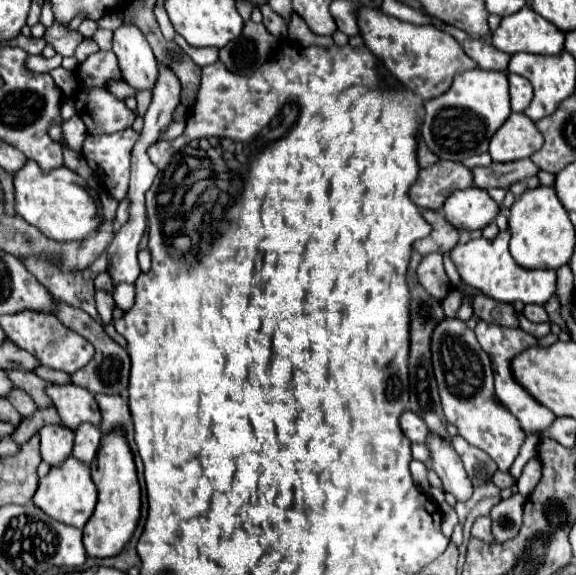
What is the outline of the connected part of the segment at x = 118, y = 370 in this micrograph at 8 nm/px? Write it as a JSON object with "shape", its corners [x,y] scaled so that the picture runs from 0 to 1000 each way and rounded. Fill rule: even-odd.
{"shape":[[[118,529],[101,532],[101,557],[108,563],[115,563],[118,570],[132,574],[135,581],[142,581],[167,605],[163,623],[142,643],[125,650],[125,664],[139,664],[139,671],[156,678],[160,685],[198,685],[198,689],[215,685],[219,675],[222,675],[222,647],[226,647],[226,619],[222,619],[222,612],[181,577],[174,560],[160,557],[139,536],[128,536],[128,532],[118,532]]]}

